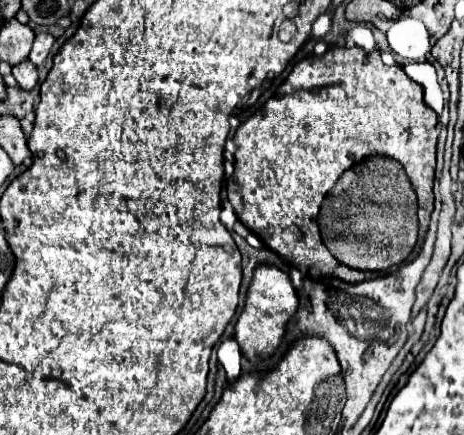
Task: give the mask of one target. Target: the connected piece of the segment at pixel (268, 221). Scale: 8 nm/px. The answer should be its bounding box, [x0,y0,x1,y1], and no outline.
[226,46,438,282]

